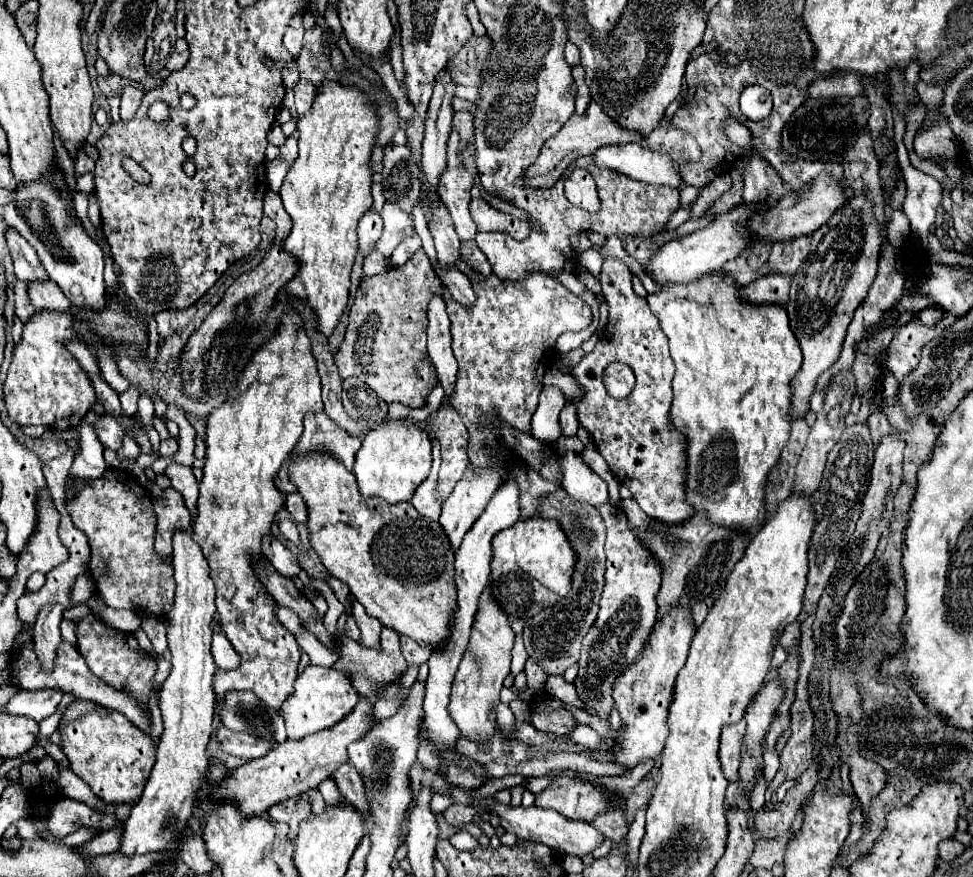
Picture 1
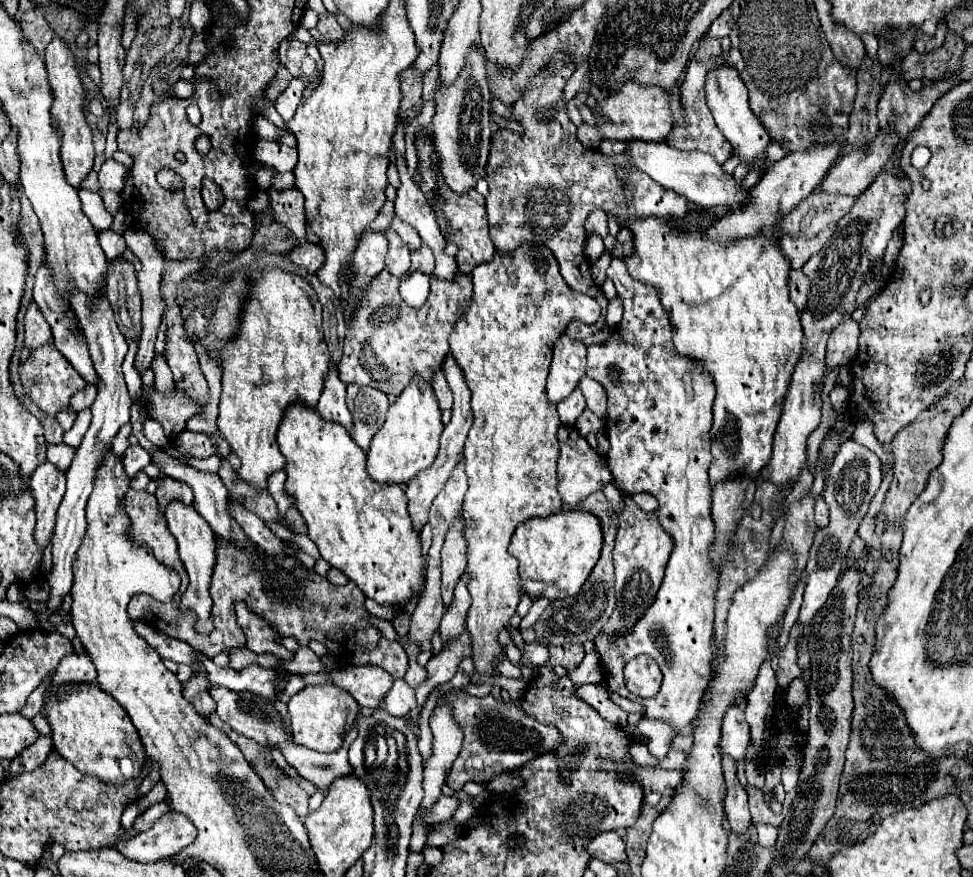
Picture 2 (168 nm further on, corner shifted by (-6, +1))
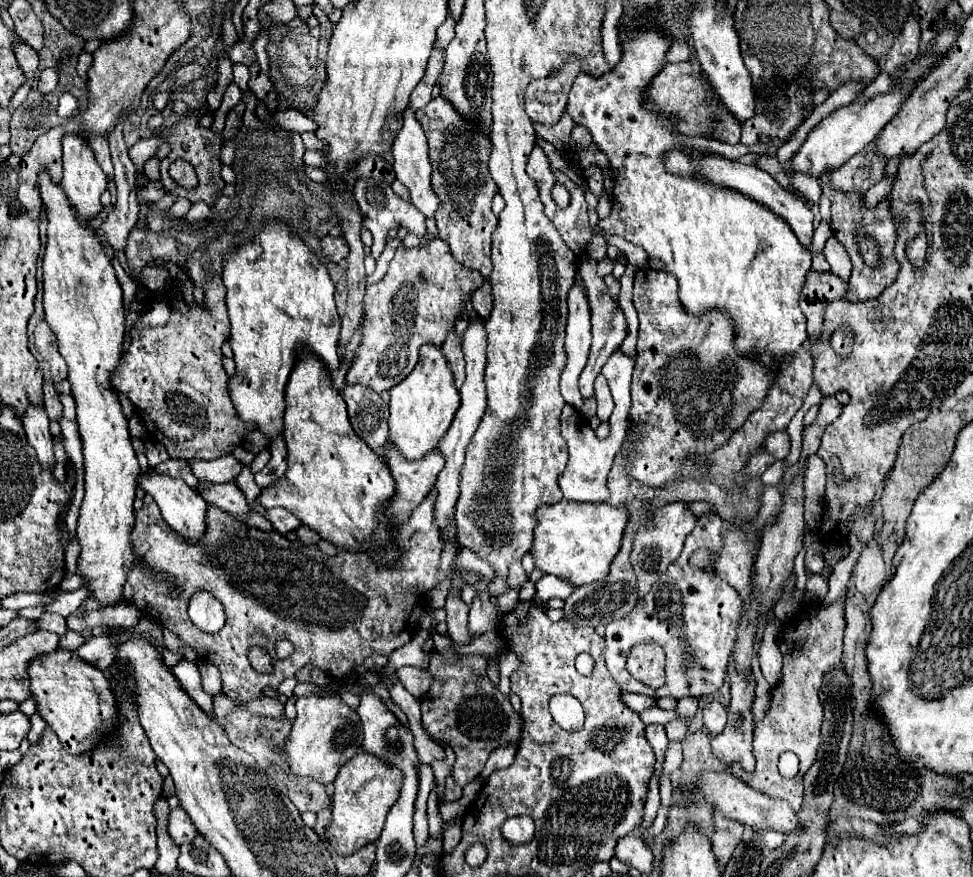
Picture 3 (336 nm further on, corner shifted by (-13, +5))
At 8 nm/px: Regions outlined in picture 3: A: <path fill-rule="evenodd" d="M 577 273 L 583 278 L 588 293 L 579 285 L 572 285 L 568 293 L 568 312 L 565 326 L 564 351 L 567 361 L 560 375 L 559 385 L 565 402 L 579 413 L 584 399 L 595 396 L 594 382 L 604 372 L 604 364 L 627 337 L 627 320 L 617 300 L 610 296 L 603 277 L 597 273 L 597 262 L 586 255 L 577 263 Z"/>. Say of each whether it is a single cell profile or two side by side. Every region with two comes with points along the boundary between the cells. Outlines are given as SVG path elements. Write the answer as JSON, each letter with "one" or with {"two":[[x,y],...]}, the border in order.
{"A":{"two":[[586,293],[590,308],[591,339],[587,361],[577,382],[578,391],[584,398]]}}

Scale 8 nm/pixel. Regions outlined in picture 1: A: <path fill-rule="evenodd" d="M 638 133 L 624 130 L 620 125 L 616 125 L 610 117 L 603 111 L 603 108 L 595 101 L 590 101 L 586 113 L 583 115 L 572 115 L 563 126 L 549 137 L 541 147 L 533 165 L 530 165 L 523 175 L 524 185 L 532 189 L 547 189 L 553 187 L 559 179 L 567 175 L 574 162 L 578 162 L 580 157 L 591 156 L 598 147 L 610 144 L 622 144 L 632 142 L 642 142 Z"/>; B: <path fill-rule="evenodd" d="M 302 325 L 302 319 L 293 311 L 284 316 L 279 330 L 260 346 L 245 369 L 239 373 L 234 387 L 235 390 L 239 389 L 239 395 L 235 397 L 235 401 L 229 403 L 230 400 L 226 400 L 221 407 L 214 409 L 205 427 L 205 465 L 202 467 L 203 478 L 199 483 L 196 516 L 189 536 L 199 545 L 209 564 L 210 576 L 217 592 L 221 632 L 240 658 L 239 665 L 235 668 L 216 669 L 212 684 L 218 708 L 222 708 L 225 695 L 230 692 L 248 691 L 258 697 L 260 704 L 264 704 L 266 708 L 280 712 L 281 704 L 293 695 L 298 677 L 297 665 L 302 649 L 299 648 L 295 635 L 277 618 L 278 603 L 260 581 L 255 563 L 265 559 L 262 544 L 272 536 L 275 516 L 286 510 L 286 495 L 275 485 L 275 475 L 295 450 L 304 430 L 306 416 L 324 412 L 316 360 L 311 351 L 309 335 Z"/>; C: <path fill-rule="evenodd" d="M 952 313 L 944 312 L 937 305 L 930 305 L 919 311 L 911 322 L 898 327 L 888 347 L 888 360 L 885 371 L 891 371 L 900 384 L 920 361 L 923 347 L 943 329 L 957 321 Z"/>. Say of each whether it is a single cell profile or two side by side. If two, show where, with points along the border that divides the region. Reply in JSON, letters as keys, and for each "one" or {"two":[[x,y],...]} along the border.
{"A":"one","B":"one","C":{"two":[[944,312],[942,319],[933,326],[927,326],[915,317]]}}

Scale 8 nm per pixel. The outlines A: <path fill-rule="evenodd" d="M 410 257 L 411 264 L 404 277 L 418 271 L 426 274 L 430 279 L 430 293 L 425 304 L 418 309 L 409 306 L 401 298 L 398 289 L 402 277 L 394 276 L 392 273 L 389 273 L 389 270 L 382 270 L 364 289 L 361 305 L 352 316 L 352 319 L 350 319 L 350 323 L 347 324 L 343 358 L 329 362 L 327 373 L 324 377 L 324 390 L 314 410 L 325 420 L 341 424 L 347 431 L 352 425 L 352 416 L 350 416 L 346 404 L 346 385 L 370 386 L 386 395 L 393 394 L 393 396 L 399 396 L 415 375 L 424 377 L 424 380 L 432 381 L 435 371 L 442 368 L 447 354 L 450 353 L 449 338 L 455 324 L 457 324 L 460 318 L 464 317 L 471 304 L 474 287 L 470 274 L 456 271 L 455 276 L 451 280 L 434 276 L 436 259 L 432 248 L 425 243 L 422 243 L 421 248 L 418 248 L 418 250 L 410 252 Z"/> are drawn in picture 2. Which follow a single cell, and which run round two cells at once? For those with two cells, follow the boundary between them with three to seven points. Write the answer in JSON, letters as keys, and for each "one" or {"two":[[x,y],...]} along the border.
{"A":{"two":[[337,360],[338,377],[346,384]]}}

